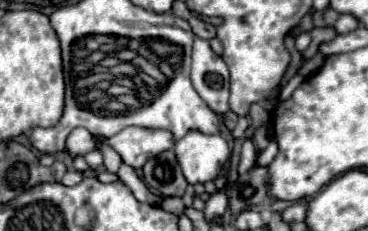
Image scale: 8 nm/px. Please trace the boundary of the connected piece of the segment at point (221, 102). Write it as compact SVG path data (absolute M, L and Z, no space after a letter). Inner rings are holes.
M198 37L194 39L194 49L192 49L192 85L212 111L226 113L230 109L228 67L222 61L222 57L218 57L210 49L208 41Z

